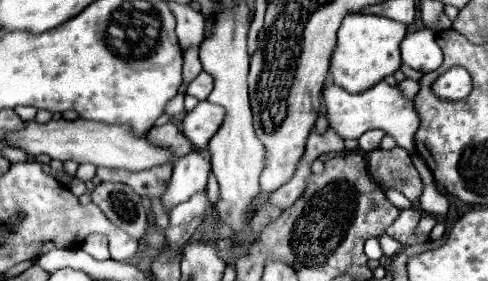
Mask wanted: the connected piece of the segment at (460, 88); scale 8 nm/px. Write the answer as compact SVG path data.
M451 68L441 74L433 86L433 94L443 100L465 100L471 94L471 76L465 68Z

